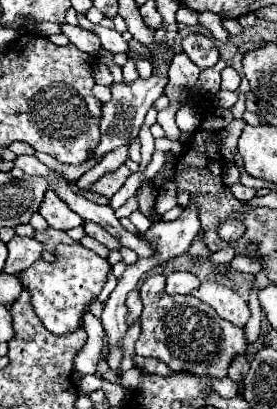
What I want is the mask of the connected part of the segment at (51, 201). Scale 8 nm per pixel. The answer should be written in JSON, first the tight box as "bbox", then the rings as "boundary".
{"bbox":[38,191,84,229],"boundary":[[[46,191],[44,195],[44,203],[40,205],[40,211],[38,211],[50,227],[54,229],[72,229],[72,227],[78,227],[78,225],[84,225],[82,217],[76,215],[60,197],[54,195],[54,191]]]}

